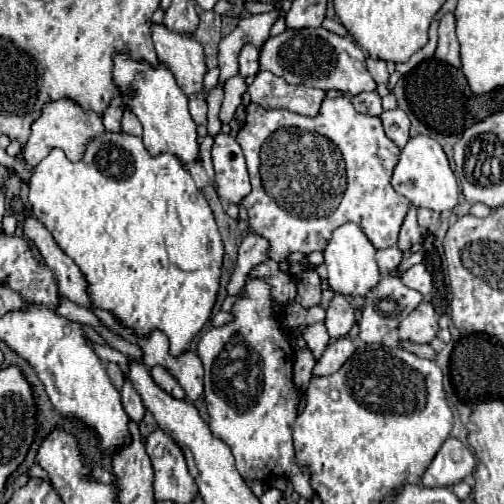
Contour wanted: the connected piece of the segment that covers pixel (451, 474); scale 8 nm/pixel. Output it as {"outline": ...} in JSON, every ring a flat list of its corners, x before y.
{"outline":[[447,439,437,451,435,459,423,473,425,487,451,487,463,481,475,469,475,457,467,445,457,439]]}

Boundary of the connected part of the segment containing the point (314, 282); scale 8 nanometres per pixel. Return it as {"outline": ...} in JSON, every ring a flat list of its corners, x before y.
{"outline":[[301,273,297,279,297,303,311,307,321,303,321,279,317,273]]}

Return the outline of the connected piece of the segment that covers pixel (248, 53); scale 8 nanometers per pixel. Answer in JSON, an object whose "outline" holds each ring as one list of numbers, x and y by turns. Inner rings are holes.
{"outline":[[245,43,239,53,239,75,249,77,259,71,259,51,255,45]]}

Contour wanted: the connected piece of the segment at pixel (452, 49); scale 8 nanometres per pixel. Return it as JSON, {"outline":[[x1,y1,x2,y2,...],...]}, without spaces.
{"outline":[[445,13,439,19,439,45,435,51,435,57,449,63,449,65,461,65,459,57,459,41,455,37,455,15]]}

